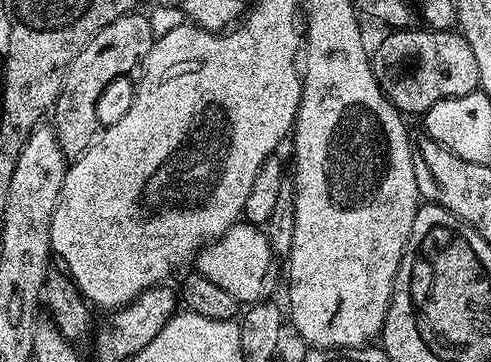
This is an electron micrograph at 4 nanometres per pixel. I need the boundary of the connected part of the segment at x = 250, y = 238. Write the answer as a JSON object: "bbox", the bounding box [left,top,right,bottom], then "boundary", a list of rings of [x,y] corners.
{"bbox":[193,222,277,306],"boundary":[[[236,222],[221,239],[199,251],[193,268],[198,275],[209,278],[209,282],[217,282],[221,290],[229,290],[240,305],[252,306],[266,301],[275,288],[275,258],[277,252],[272,242],[256,225]]]}

